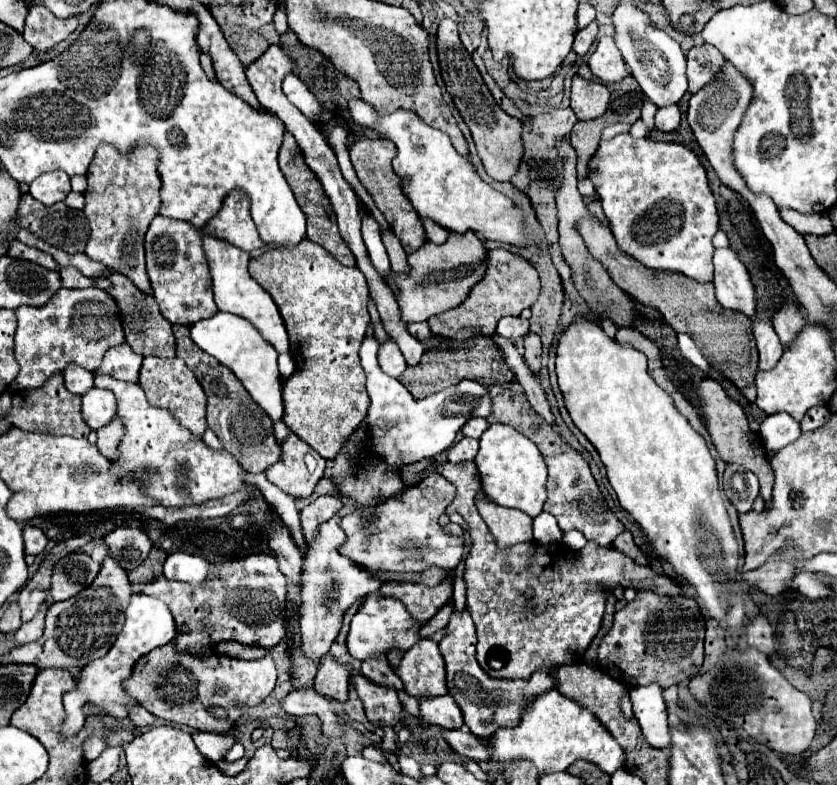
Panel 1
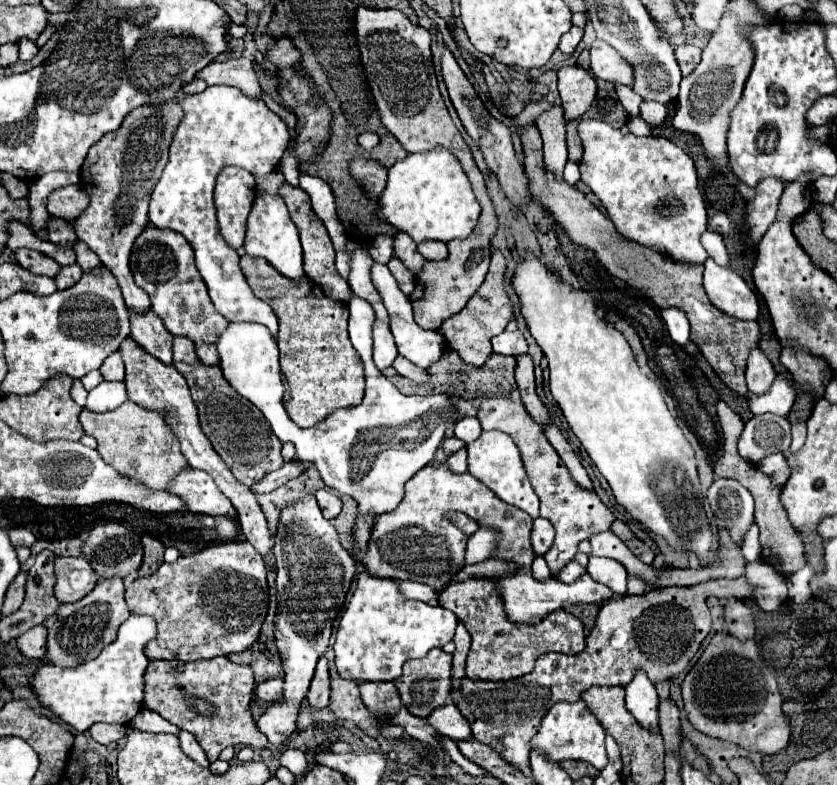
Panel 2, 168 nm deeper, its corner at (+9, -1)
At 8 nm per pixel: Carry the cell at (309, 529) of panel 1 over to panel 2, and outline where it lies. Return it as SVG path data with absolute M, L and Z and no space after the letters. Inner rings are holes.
M318 490L314 496L316 496L318 506L320 506L320 510L322 510L326 520L332 520L332 518L336 518L340 514L342 502L340 502L340 498L332 490Z

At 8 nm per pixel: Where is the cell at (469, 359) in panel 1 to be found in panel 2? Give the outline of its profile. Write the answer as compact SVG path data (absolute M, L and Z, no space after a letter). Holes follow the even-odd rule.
M446 350L442 358L428 368L430 380L426 384L416 384L400 374L390 376L388 380L402 392L402 394L434 394L434 392L444 392L460 398L480 398L480 396L508 396L516 388L514 380L514 368L516 368L516 358L514 356L502 356L492 352L482 368L470 366L454 350Z

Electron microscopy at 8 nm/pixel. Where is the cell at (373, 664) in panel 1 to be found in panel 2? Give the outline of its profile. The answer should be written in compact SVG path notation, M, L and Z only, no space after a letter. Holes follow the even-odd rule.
M358 682L364 704L374 716L392 714L402 706L396 686L392 682Z

